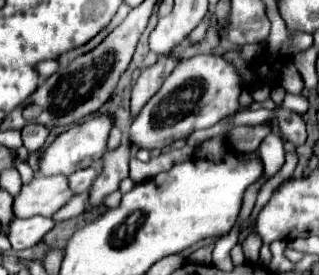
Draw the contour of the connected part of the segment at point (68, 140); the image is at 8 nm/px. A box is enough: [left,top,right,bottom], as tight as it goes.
[38,117,112,177]

